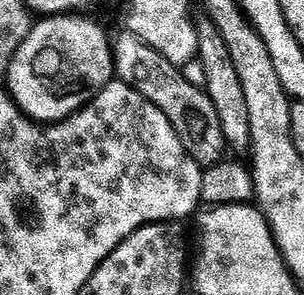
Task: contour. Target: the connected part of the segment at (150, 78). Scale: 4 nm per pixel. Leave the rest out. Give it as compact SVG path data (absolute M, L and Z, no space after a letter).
M123 30L119 37L114 37L111 56L115 60L115 76L129 81L146 100L157 106L157 110L161 110L161 114L165 114L165 118L169 118L169 122L173 122L181 146L185 146L200 166L217 164L224 159L228 147L221 130L221 118L217 118L217 110L206 91L198 83L195 85L183 73L186 71L182 67L169 62L169 58L161 58L153 46L145 46L145 42L130 30Z

